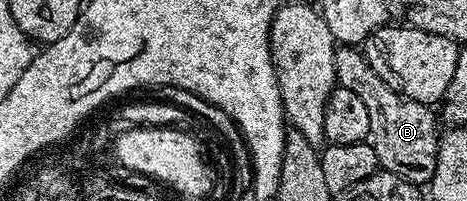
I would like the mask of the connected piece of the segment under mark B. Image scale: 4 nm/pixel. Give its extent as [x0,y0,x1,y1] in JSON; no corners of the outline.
[334,45,439,185]

